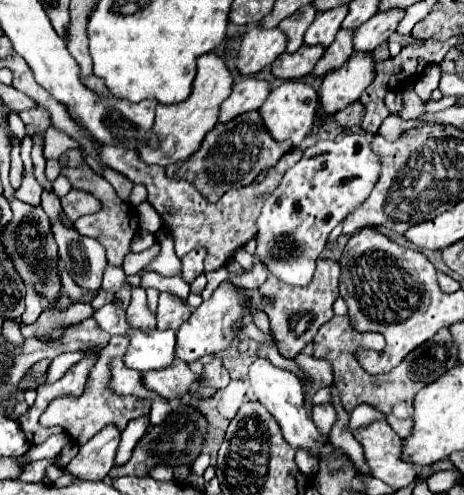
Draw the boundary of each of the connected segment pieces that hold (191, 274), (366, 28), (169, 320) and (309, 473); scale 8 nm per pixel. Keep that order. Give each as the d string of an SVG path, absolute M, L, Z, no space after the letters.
M197 249L193 253L187 253L181 259L181 279L185 283L191 283L197 275L203 273L203 259L205 259L205 249Z
M399 9L373 15L359 29L355 29L355 33L353 33L353 51L373 53L383 41L389 39L391 33L395 33L403 15L405 15L405 11L399 11Z
M161 293L159 307L157 307L157 327L159 329L179 329L181 323L185 323L191 315L191 309L179 301L177 297L171 297L169 293Z
M297 450L295 463L299 471L306 477L313 478L319 470L319 460L311 457L305 450Z

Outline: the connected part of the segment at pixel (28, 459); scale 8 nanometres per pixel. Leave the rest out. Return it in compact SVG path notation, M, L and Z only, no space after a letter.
M57 433L57 435L51 435L45 443L41 445L31 445L29 451L25 453L25 465L33 463L33 461L39 461L39 459L51 459L51 457L57 457L59 451L63 449L63 445L69 443L69 437L65 433Z

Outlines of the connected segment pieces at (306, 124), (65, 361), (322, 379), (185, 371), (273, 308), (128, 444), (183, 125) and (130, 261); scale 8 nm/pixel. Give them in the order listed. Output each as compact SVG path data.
M285 81L269 93L269 97L265 99L265 103L259 109L259 115L261 115L267 131L271 131L271 137L275 141L291 139L293 145L299 145L311 133L311 129L315 125L317 105L319 105L317 91L311 85L307 85L303 81Z
M63 353L63 355L57 355L55 359L53 359L53 363L51 363L51 367L49 367L49 371L47 371L47 383L53 383L53 381L57 381L57 379L61 379L63 375L65 375L65 371L69 371L75 363L79 363L83 357L91 357L91 355L95 355L95 359L99 359L99 353Z
M299 353L295 357L295 361L299 363L299 367L309 375L309 381L303 383L303 387L307 389L305 393L305 407L307 407L307 413L311 413L311 397L317 389L321 387L327 387L333 383L333 371L331 371L331 365L325 361L325 359L315 359L311 355L305 355L305 353Z
M175 361L171 367L159 371L145 371L141 373L141 383L145 389L155 391L165 399L175 399L183 395L187 399L187 391L195 385L197 377L191 373L185 361Z
M317 259L317 269L309 285L293 287L279 281L275 275L269 275L267 281L259 287L259 295L263 301L263 311L271 321L271 335L277 341L279 353L287 359L293 359L307 343L313 341L315 333L323 323L333 317L333 301L339 297L339 277L341 267L331 259Z
M137 419L125 427L125 431L121 433L121 443L117 447L117 455L115 455L113 465L123 465L123 463L127 463L127 459L131 459L131 451L135 449L135 443L143 437L147 423L149 421L145 421L145 419Z
M215 53L201 55L197 59L197 77L193 81L193 91L189 99L177 105L157 105L155 125L151 129L151 135L157 137L159 145L149 147L147 143L143 143L143 147L137 147L139 157L143 157L143 163L167 167L171 163L187 161L201 147L203 137L215 127L219 105L229 97L231 87L233 87L233 77L231 71L225 67L225 61Z
M155 243L149 249L140 253L129 253L122 265L125 274L127 276L133 275L147 266L159 254L160 246L160 243Z

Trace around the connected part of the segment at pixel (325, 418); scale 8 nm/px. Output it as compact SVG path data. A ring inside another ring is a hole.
M323 403L323 405L315 405L313 407L313 421L317 423L319 431L325 435L331 431L331 425L335 423L335 409L333 405L329 403Z

